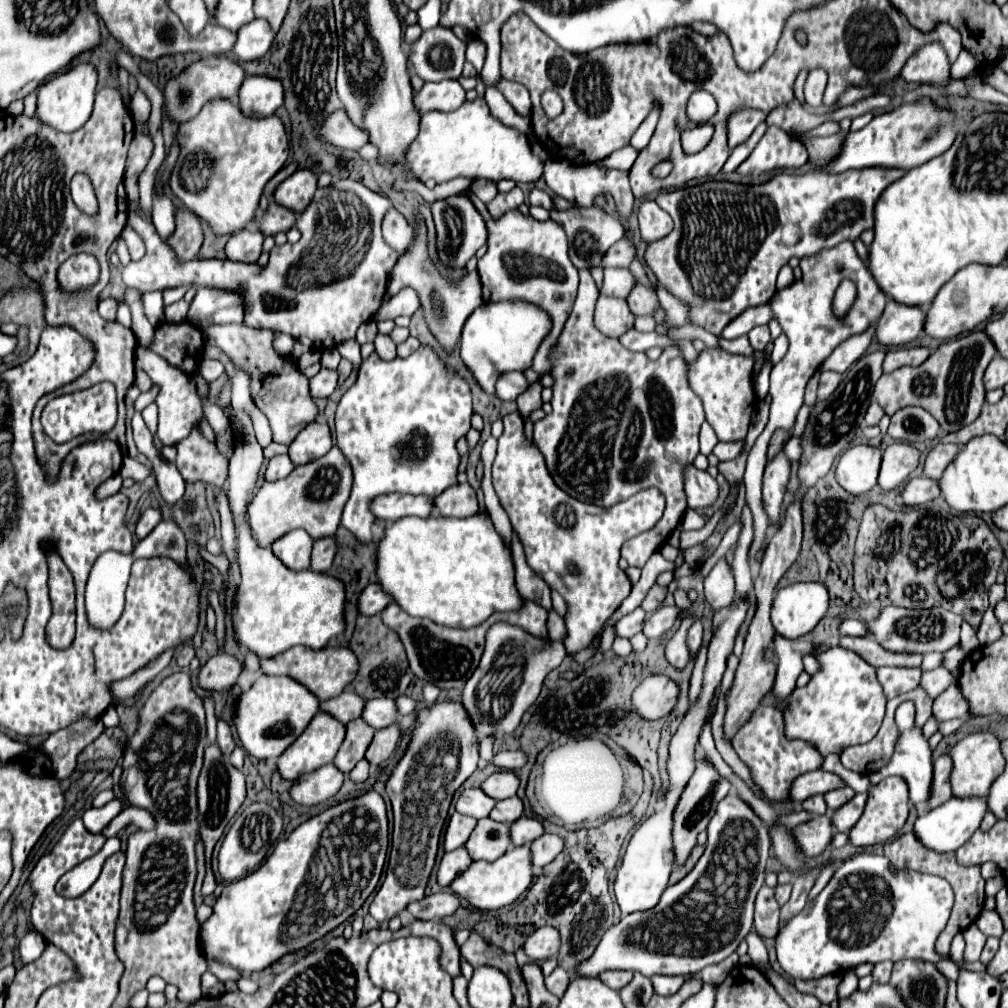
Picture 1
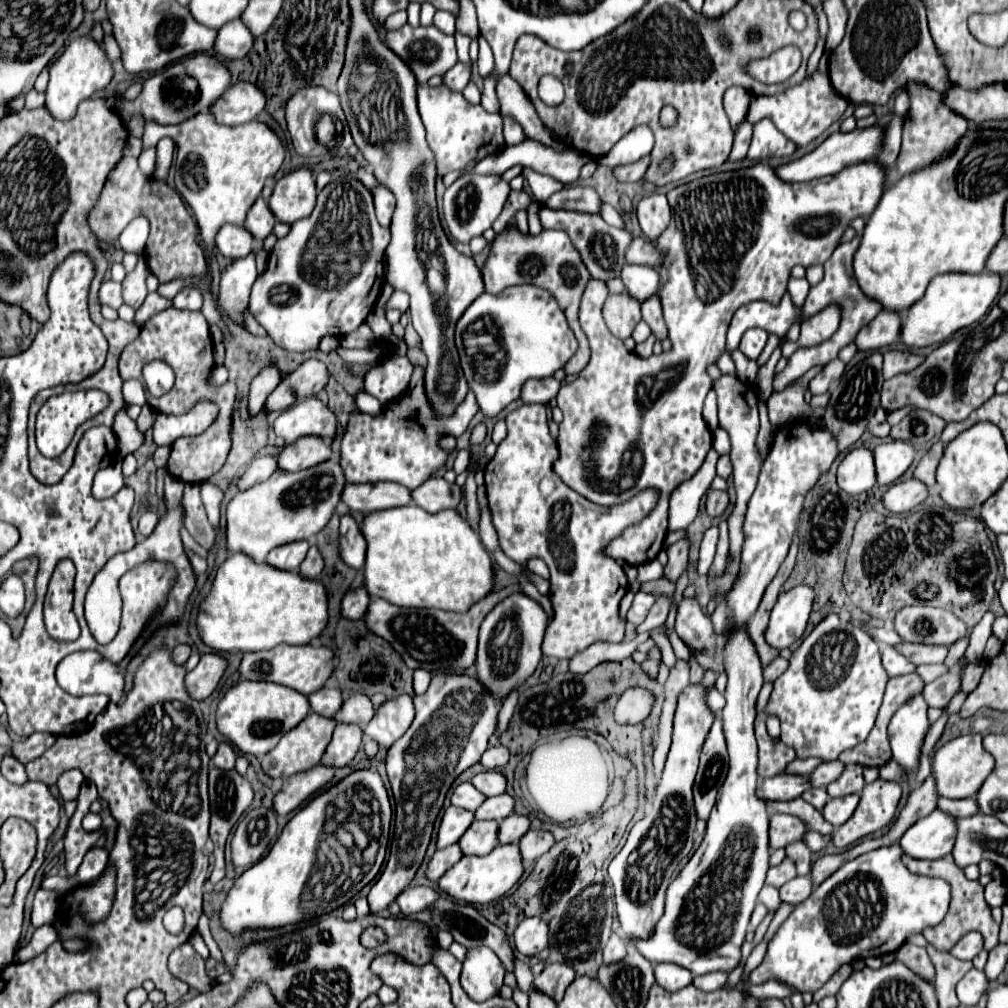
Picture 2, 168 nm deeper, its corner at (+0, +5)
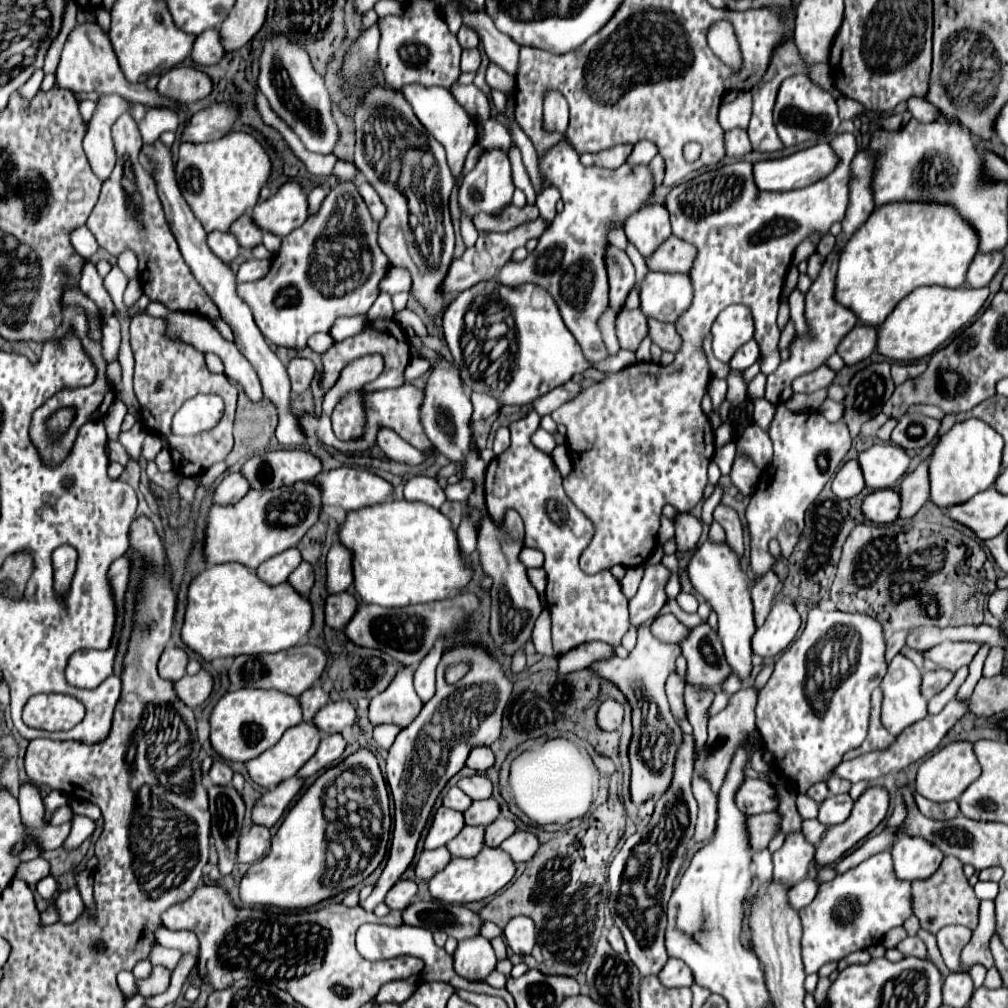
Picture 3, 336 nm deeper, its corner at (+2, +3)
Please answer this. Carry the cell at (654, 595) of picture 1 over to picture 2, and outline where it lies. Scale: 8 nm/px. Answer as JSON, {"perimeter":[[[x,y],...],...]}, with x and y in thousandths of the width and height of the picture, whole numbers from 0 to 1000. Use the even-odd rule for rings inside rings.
{"perimeter":[[[677,535],[669,541],[663,543],[663,561],[659,563],[659,574],[663,574],[665,578],[671,578],[673,572],[681,566],[683,563],[683,537]]]}

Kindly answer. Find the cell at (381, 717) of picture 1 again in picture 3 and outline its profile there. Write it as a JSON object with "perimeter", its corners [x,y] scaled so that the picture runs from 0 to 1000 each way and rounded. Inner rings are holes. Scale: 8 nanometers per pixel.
{"perimeter":[[[333,695],[333,697],[325,697],[323,701],[319,701],[312,711],[310,717],[321,725],[321,729],[325,727],[337,727],[341,721],[347,721],[353,713],[353,703],[347,695]]]}

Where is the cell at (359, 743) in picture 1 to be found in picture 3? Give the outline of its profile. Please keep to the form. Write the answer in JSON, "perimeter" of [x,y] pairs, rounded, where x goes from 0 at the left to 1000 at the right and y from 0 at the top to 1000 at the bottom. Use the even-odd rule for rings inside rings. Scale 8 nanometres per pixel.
{"perimeter":[[[337,727],[319,731],[315,745],[308,751],[308,755],[304,755],[304,759],[298,763],[296,771],[308,771],[308,769],[315,767],[317,763],[325,763],[331,755],[335,755],[339,751],[341,741],[343,741],[343,735]]]}

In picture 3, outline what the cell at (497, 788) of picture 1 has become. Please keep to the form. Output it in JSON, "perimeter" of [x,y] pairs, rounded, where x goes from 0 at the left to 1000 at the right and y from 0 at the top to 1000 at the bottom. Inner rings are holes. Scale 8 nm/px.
{"perimeter":[[[468,769],[454,775],[454,781],[466,791],[466,793],[484,793],[488,791],[488,777],[480,769]]]}

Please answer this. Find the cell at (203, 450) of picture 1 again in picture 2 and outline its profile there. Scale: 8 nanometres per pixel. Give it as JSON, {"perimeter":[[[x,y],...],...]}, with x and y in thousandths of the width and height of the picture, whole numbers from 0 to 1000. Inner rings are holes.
{"perimeter":[[[169,305],[169,307],[153,313],[151,316],[147,316],[139,326],[137,336],[123,346],[121,356],[119,356],[121,358],[119,372],[123,376],[135,374],[141,378],[143,376],[141,364],[143,364],[143,360],[149,360],[151,356],[163,356],[167,362],[171,362],[171,366],[175,370],[175,380],[173,380],[173,388],[169,388],[161,394],[151,394],[149,390],[145,390],[145,398],[149,404],[155,404],[155,408],[188,408],[200,396],[206,396],[218,404],[218,428],[206,428],[206,432],[208,432],[208,465],[202,463],[204,459],[200,459],[204,455],[194,455],[194,457],[198,457],[198,463],[190,465],[190,471],[175,471],[185,479],[206,477],[210,471],[214,471],[220,465],[220,461],[224,459],[226,447],[228,447],[228,414],[232,408],[234,384],[230,380],[224,380],[218,386],[210,386],[204,380],[206,370],[212,364],[212,356],[210,356],[208,322],[202,316],[202,313],[198,309]]]}

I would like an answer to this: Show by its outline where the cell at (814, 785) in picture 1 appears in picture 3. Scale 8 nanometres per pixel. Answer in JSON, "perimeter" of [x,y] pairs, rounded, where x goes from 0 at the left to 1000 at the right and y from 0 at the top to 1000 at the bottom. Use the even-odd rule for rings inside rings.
{"perimeter":[[[740,773],[732,781],[730,799],[738,809],[752,809],[760,805],[770,805],[772,793],[766,779],[750,773]]]}

